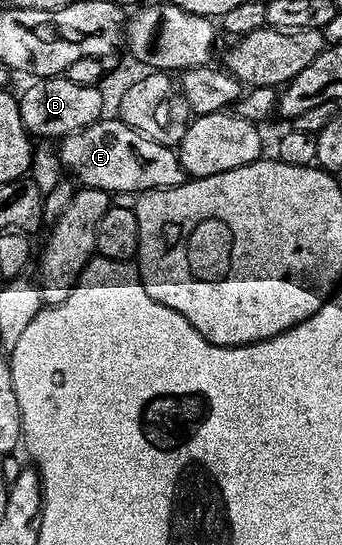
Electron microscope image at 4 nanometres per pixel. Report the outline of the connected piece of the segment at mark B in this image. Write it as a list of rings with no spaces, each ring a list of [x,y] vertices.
[[[65,75],[44,77],[30,82],[32,85],[18,98],[21,123],[32,138],[55,137],[62,139],[70,133],[88,129],[104,116],[103,93],[99,85],[73,83]]]

